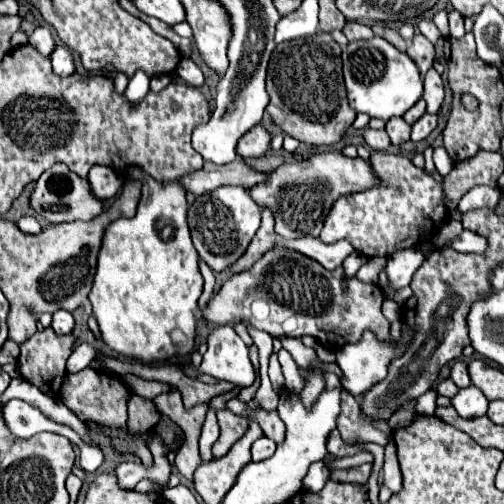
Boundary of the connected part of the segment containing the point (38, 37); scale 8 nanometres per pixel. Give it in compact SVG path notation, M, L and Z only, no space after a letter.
M38 27L32 35L30 35L30 39L28 39L28 43L32 43L32 47L36 47L42 55L52 55L52 51L54 51L54 47L56 47L56 41L54 41L54 37L52 37L52 33L50 33L50 29L48 27Z

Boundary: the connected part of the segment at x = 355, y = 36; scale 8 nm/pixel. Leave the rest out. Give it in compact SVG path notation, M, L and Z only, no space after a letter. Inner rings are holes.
M348 21L342 29L342 33L348 37L348 41L358 41L358 39L372 39L374 33L368 25L364 23L356 23L356 21Z

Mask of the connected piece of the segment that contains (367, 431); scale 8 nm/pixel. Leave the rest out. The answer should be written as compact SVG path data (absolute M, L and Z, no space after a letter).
M344 395L344 403L342 403L342 413L338 419L338 431L342 433L342 439L348 445L354 445L356 441L366 443L378 443L382 447L386 447L388 443L394 443L392 433L384 433L378 427L374 427L372 423L364 421L362 413L360 413L360 403L354 397Z

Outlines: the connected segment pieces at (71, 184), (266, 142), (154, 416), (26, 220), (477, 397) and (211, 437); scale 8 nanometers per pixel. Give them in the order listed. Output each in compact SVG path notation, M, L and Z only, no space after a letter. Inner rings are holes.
M54 165L40 175L30 195L30 207L38 217L46 219L52 225L70 223L70 221L90 221L102 213L102 203L90 193L88 181L80 179L64 165Z
M258 123L252 131L248 131L236 147L236 153L244 159L248 157L262 157L268 149L270 149L270 139L272 135L268 135L268 131L264 131L262 123Z
M132 395L128 401L128 427L132 433L146 433L160 419L154 403L142 399L140 395Z
M22 217L20 221L18 221L18 227L20 227L20 231L24 231L26 235L38 235L42 229L40 229L40 225L38 225L38 221L36 221L36 217Z
M470 385L466 389L460 389L454 397L452 397L452 405L454 409L464 417L464 419L472 419L472 417L482 417L488 411L488 399L484 397L484 393Z
M208 410L204 424L202 426L199 439L199 453L203 462L209 462L213 459L211 447L218 439L220 428L214 410Z

